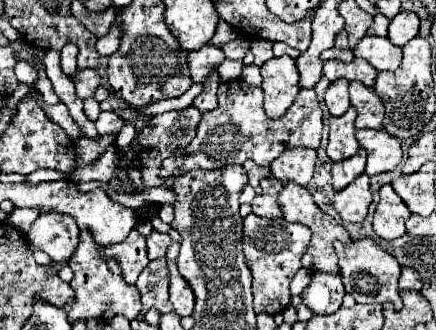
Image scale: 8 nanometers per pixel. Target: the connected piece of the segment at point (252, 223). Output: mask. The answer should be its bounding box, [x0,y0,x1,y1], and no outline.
[244,214,310,314]

